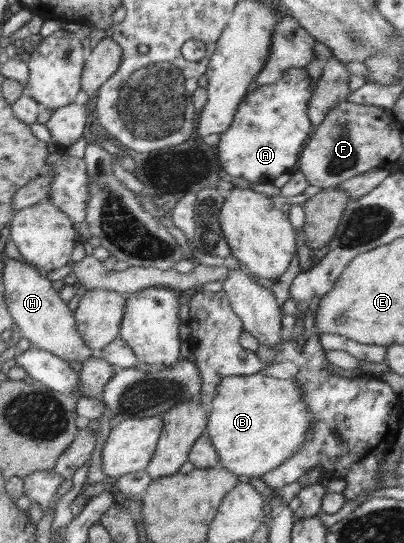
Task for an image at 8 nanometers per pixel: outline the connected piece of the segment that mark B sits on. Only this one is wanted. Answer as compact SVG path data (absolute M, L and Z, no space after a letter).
M265 373L241 377L223 378L212 400L212 410L207 416L210 440L219 456L219 465L233 474L261 478L269 470L281 466L295 455L306 442L307 430L311 428L313 411L305 404L304 390L296 378L273 378Z

